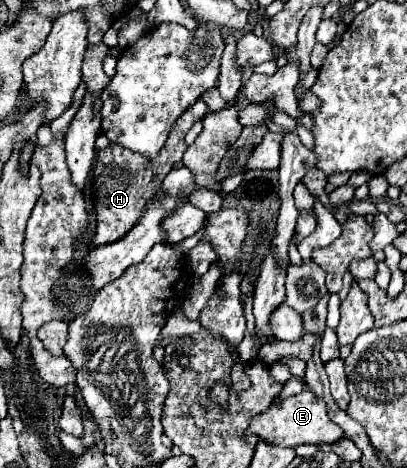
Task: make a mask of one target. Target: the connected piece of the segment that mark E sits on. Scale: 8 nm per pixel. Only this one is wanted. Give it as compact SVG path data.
M303 390L279 404L271 404L269 410L255 416L247 428L247 434L257 434L261 440L277 446L299 446L299 444L331 444L343 436L343 430L329 418L325 400L319 400L311 390Z

